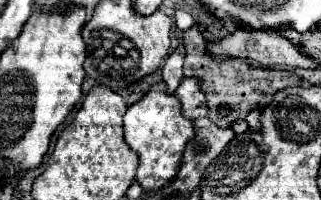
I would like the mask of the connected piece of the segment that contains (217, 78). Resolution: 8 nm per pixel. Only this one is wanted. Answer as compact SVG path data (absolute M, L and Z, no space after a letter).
M198 25L190 27L188 31L184 31L184 47L186 47L186 63L184 63L184 75L186 77L198 77L202 81L202 91L206 95L206 103L208 103L208 117L220 115L218 105L226 103L230 109L230 121L238 121L244 119L248 115L248 111L252 109L264 109L264 105L268 105L274 97L276 91L286 89L286 87L298 87L302 85L302 79L296 77L290 71L278 71L278 69L266 69L254 63L248 63L244 59L226 59L226 61L214 61L214 57L208 53L206 49L206 39L202 37Z

